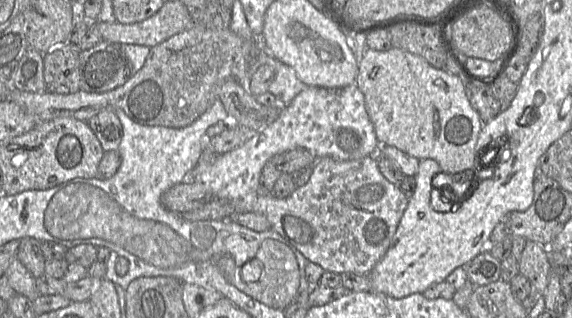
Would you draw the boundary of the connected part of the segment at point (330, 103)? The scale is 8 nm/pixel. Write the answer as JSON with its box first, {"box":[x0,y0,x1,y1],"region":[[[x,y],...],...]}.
{"box":[188,83,380,200],"region":[[[356,83],[339,88],[307,86],[290,103],[281,106],[280,114],[273,123],[257,131],[241,146],[221,155],[216,153],[201,154],[188,179],[203,185],[214,199],[235,200],[247,196],[257,197],[259,178],[263,167],[276,154],[295,148],[305,148],[317,158],[331,157],[345,161],[374,155],[380,146],[374,126],[366,111],[364,95]]]}

